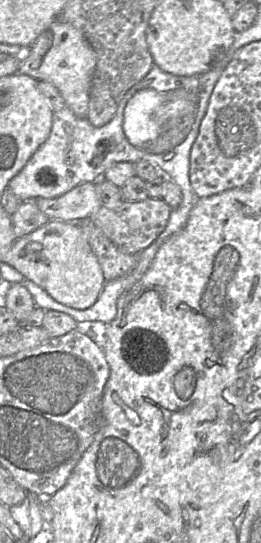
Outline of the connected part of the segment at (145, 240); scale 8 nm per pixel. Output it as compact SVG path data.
M147 198L143 201L124 201L120 206L107 208L102 206L92 217L94 224L122 252L138 255L148 248L167 226L172 208L160 198Z

